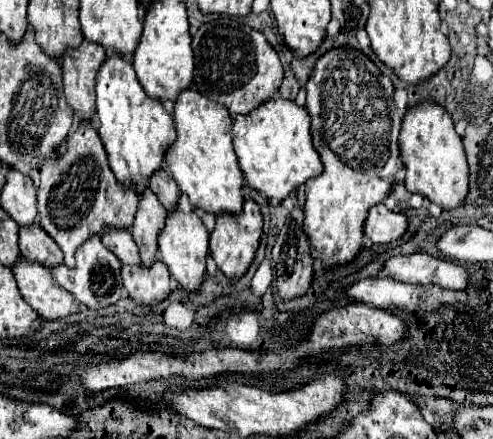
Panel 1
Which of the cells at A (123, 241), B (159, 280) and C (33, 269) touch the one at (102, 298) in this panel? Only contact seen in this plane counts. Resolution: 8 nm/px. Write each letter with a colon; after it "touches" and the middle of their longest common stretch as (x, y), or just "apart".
A: touches (110, 250)
B: touches (121, 279)
C: touches (65, 289)

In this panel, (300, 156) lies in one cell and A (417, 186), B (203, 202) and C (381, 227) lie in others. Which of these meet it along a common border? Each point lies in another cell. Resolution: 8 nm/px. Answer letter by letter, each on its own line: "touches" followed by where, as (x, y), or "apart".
A: apart
B: touches (235, 152)
C: apart

